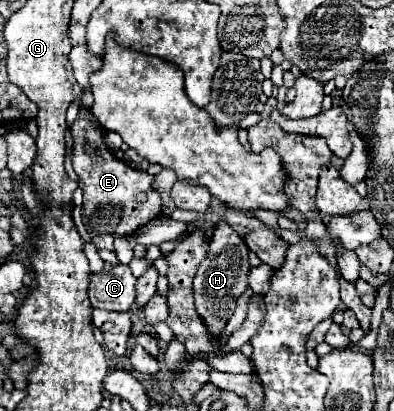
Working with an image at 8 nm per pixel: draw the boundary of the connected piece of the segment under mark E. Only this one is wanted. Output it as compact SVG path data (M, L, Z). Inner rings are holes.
M81 106L79 118L73 122L73 168L83 182L83 222L85 228L97 246L101 258L111 266L117 264L117 256L113 252L113 240L117 236L129 236L153 218L161 214L163 202L157 192L151 190L153 176L141 170L129 168L125 162L117 160L113 152L107 150L103 136L105 132L93 126L87 120L89 110ZM145 194L145 202L137 202L135 196Z

